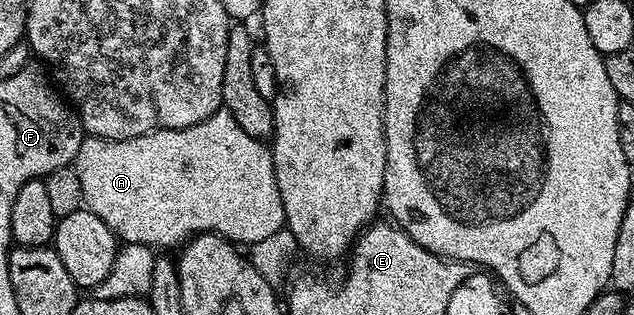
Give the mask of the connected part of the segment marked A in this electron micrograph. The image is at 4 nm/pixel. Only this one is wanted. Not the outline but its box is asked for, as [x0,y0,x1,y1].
[74,107,286,247]

